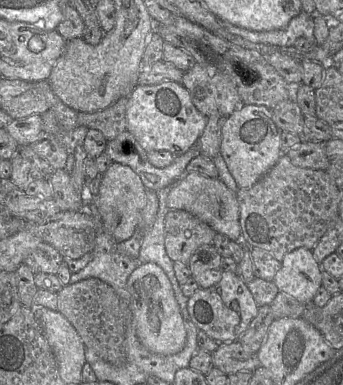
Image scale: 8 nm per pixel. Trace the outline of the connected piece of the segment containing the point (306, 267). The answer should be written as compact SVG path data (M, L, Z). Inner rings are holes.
M298 248L283 257L281 268L273 283L280 292L305 305L312 305L312 300L321 287L322 272L320 263L315 260L312 251Z

